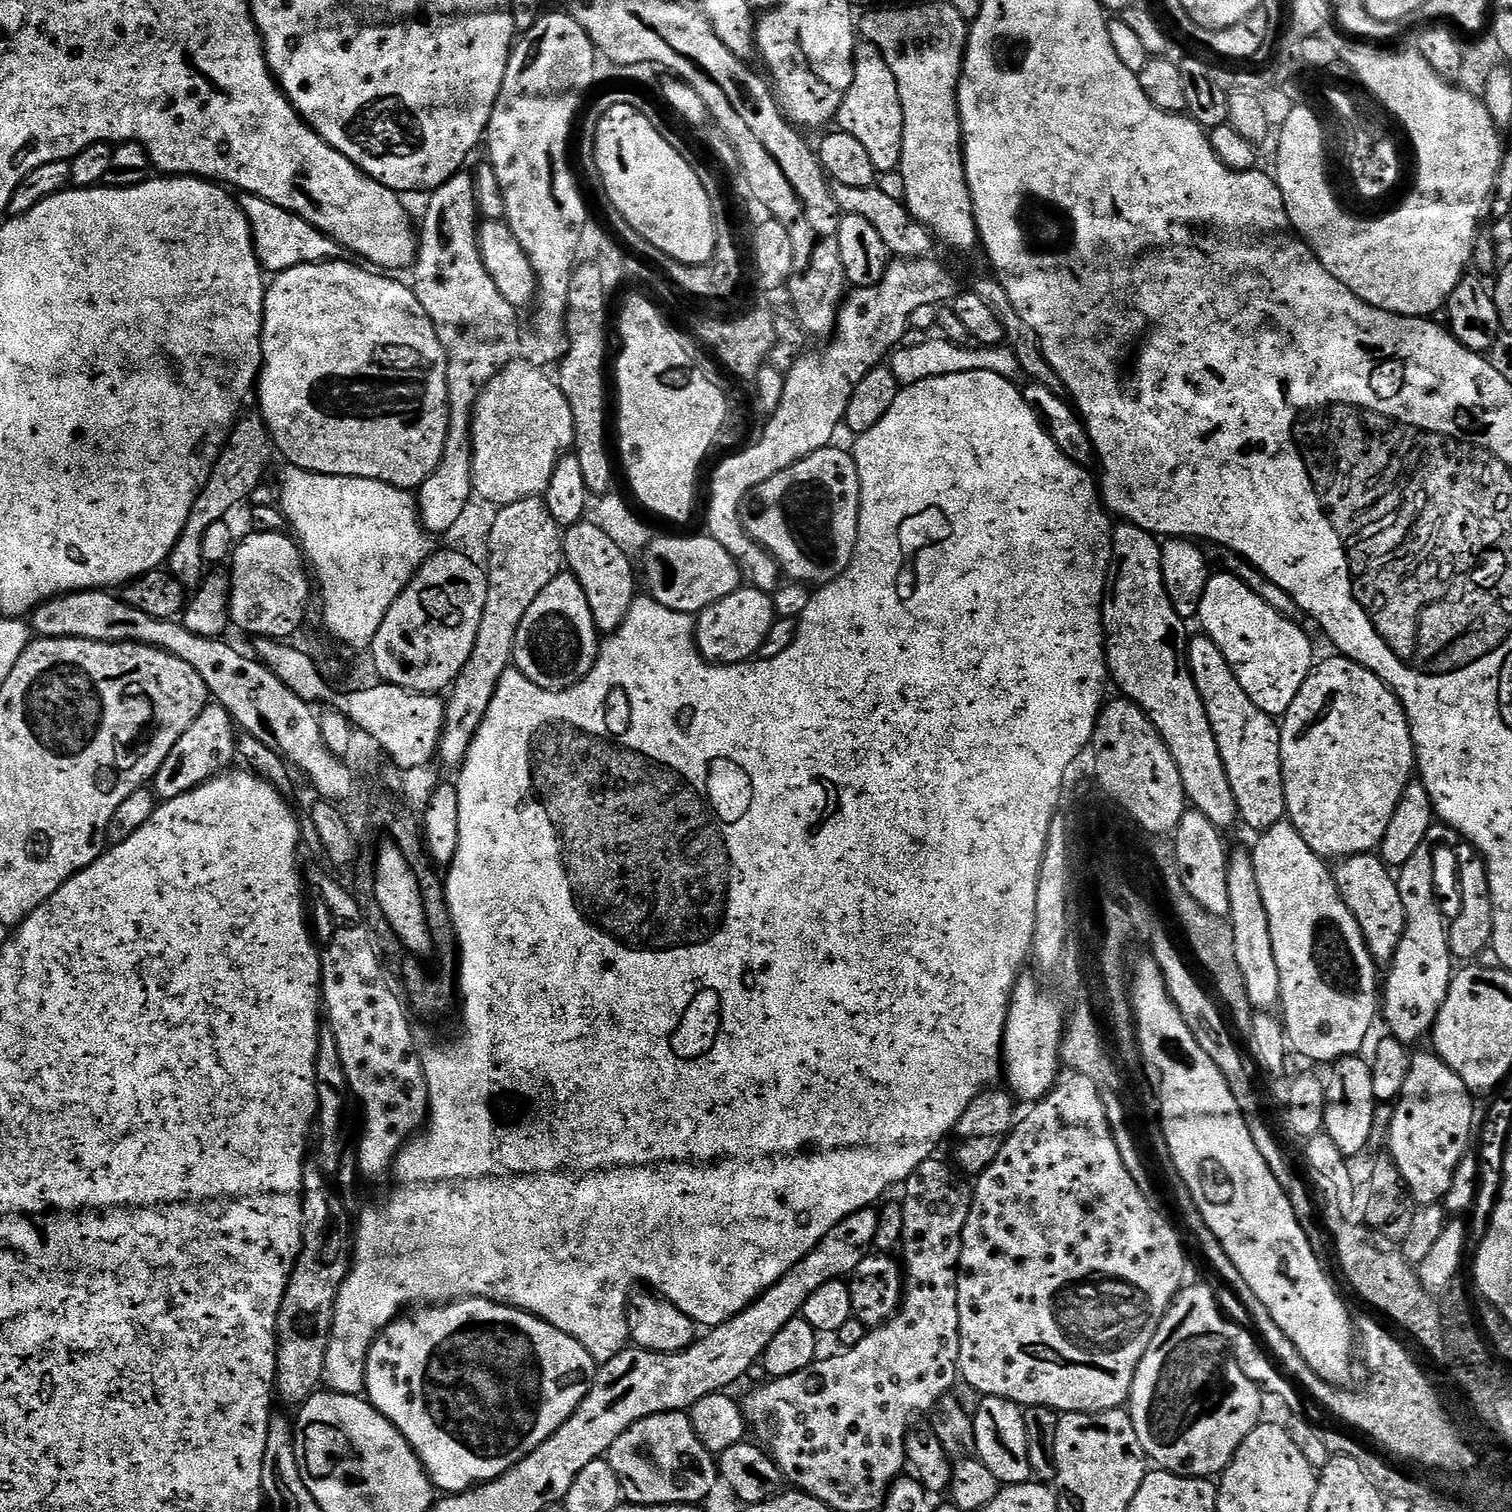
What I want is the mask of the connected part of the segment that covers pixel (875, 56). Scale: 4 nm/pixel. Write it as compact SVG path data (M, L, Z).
M867 42L856 45L852 55L852 81L844 92L844 101L836 112L835 123L839 131L854 134L870 153L877 173L894 172L899 169L902 154L902 102L898 98L898 82L886 66L886 58L878 46Z

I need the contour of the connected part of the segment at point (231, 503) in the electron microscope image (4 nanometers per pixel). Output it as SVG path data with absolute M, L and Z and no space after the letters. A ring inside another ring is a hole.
M259 414L252 416L241 415L233 423L228 439L220 449L220 456L214 462L212 473L205 480L200 493L196 495L190 516L179 536L178 542L172 548L166 561L169 573L183 586L195 587L203 577L205 567L204 555L201 552L202 538L206 530L216 521L224 520L227 513L247 501L249 496L265 479L264 470L268 466L268 459L274 456L272 437L268 435L268 428Z

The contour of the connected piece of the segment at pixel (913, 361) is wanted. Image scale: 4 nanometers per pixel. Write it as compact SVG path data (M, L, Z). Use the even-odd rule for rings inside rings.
M945 338L937 339L928 340L925 344L912 344L909 348L900 346L891 353L890 367L897 385L907 386L935 376L949 376L963 372L989 372L1010 381L1015 381L1021 375L1018 358L1007 346L971 346L972 348L968 348L969 346L963 343L952 343Z

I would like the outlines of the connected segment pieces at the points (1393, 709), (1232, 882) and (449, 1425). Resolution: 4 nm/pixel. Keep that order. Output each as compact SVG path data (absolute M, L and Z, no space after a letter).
M1332 654L1329 660L1324 660L1313 667L1311 674L1306 678L1302 690L1298 690L1298 698L1290 702L1290 710L1285 712L1280 725L1280 757L1282 758L1282 778L1284 779L1284 793L1286 794L1286 816L1298 834L1322 858L1336 856L1335 858L1347 858L1350 856L1363 856L1379 849L1382 838L1386 834L1386 826L1390 826L1390 818L1394 818L1394 810L1398 810L1398 802L1410 782L1416 768L1416 747L1412 741L1412 731L1408 725L1408 719L1404 713L1400 700L1388 688L1383 680L1380 680L1368 668L1364 668L1358 662L1349 660L1347 656Z
M1251 851L1232 852L1228 857L1226 890L1230 890L1230 910L1226 920L1234 934L1235 957L1246 980L1246 992L1253 1009L1272 1010L1280 1002L1278 962L1274 962L1274 942L1270 942L1270 918L1266 918L1266 906L1262 906L1262 890L1258 890L1258 874L1254 874Z
M469 1296L456 1298L451 1302L440 1302L435 1306L420 1306L415 1311L405 1311L382 1328L380 1335L370 1346L364 1363L364 1392L368 1403L374 1405L403 1434L406 1442L410 1442L433 1485L439 1491L441 1488L441 1493L455 1494L466 1492L486 1480L498 1478L503 1472L514 1467L519 1460L531 1454L542 1442L546 1442L546 1438L554 1435L582 1402L597 1368L598 1364L594 1357L578 1341L570 1338L570 1334L562 1334L562 1330L550 1326L537 1316L531 1316L529 1312L521 1312L520 1309L510 1308L507 1304L498 1304L495 1300Z

